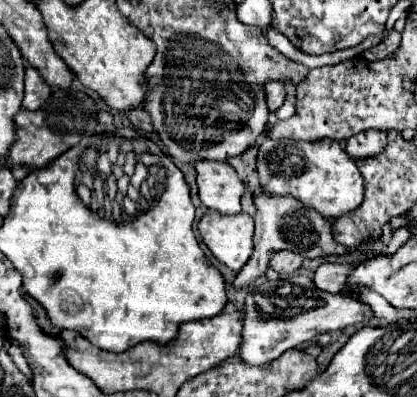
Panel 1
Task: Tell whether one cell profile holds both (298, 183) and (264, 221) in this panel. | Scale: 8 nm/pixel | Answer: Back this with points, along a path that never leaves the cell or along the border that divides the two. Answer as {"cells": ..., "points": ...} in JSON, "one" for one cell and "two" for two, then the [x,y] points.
{"cells":"two","points":[[259,192],[267,193],[271,196],[292,197],[292,199],[298,200],[302,207],[318,212],[323,218],[331,220]]}

